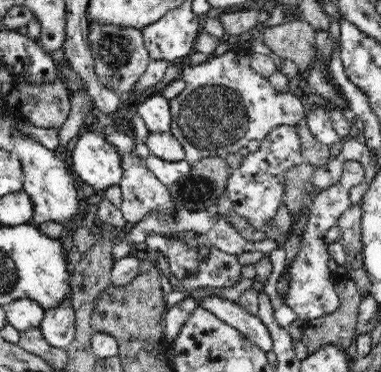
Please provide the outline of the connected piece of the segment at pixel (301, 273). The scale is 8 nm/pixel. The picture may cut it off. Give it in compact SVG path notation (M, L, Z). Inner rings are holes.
M353 161L347 164L340 182L321 191L316 197L315 202L311 204L307 214L307 226L300 236L301 248L293 261L285 268L289 274L289 285L287 294L282 300L291 310L298 314L298 318L303 320L316 319L320 316L331 314L339 308L339 295L335 293L333 281L331 281L331 271L329 271L329 250L325 244L325 235L330 228L337 225L338 219L343 212L347 211L350 204L350 193L353 186L357 186L364 178L364 168L359 161Z

